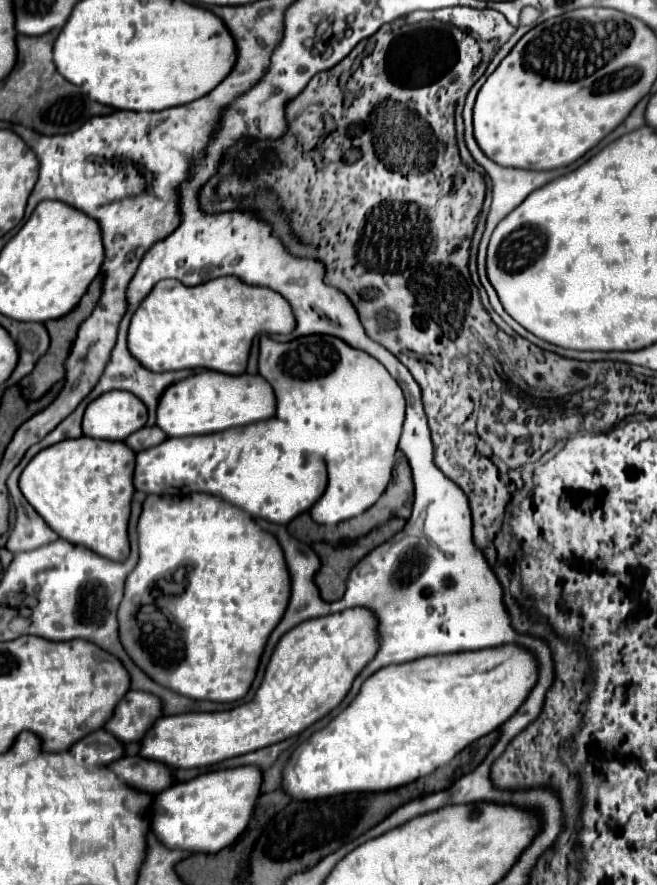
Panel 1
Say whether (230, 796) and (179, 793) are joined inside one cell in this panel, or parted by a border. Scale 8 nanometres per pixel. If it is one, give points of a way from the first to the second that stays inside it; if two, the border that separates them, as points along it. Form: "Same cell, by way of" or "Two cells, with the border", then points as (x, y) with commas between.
Same cell, by way of (205, 793), (198, 785)

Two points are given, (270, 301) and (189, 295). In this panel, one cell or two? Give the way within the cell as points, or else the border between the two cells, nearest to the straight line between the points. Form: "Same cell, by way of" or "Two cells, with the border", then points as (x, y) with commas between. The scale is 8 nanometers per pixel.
Same cell, by way of (200, 302), (189, 298)

